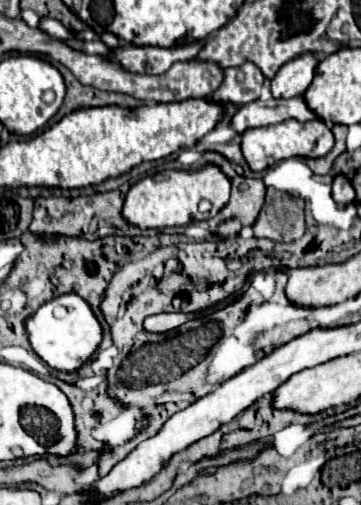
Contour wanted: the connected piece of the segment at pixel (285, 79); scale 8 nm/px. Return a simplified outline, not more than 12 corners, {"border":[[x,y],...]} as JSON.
{"border":[[304,53],[288,61],[272,79],[272,97],[304,95],[318,59]]}

